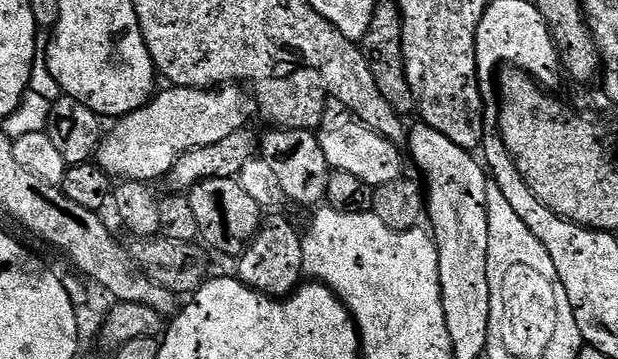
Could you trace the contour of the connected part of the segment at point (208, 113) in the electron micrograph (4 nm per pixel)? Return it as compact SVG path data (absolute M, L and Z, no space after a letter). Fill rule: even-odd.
M223 85L217 89L176 87L159 90L140 109L119 118L98 143L96 162L105 175L118 181L153 184L153 179L165 180L172 165L186 151L204 145L216 145L224 137L244 129L256 115L256 103L246 96L242 85Z

